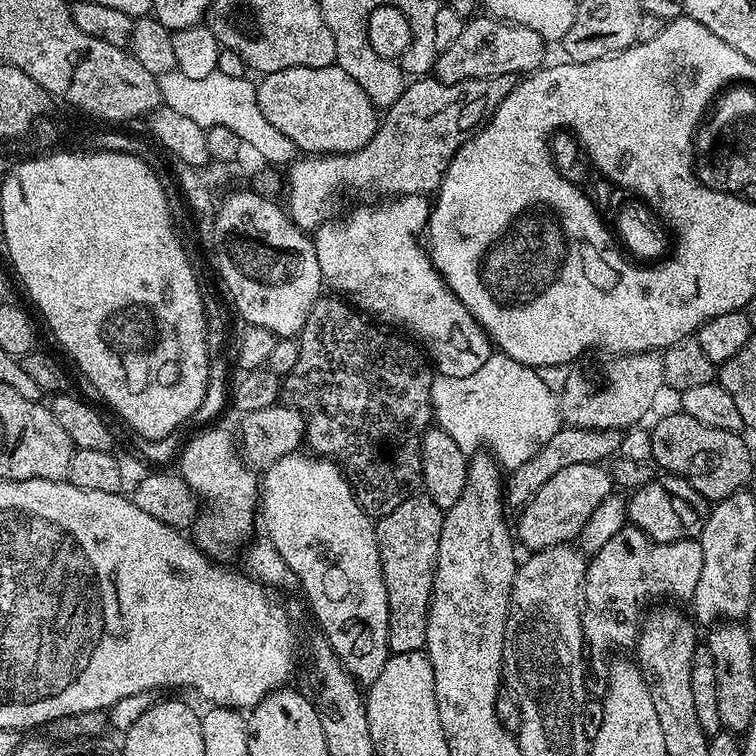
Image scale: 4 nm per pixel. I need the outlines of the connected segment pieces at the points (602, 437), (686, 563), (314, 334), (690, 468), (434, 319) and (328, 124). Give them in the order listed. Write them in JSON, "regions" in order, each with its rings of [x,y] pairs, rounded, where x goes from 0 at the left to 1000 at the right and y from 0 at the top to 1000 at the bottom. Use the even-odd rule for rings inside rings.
{"regions":[[[[743,563],[728,585],[722,586],[701,607],[680,620],[676,620],[669,635],[669,661],[673,668],[692,669],[702,661],[710,651],[733,627],[746,622],[749,616],[787,614],[803,610],[804,603],[811,604],[820,594],[821,573],[816,567],[791,570],[783,566],[754,566]]],[[[828,696],[812,712],[802,717],[802,722],[782,731],[778,753],[772,761],[771,796],[780,796],[783,804],[799,804],[799,810],[848,810],[853,808],[857,788],[868,788],[874,783],[878,788],[890,788],[894,794],[914,795],[918,780],[923,775],[923,763],[929,761],[929,722],[925,713],[898,714],[885,720],[869,720],[861,714],[848,698]]],[[[425,390],[423,396],[415,399],[415,405],[402,427],[402,435],[397,438],[394,446],[397,467],[389,487],[384,489],[380,497],[374,499],[373,513],[378,524],[381,519],[382,526],[388,529],[382,530],[401,546],[402,554],[406,556],[406,591],[413,591],[409,594],[414,599],[427,601],[430,604],[443,608],[455,620],[455,628],[460,631],[460,638],[466,643],[466,652],[471,655],[471,663],[476,665],[479,675],[493,685],[501,685],[516,680],[516,675],[526,675],[526,669],[532,669],[532,664],[537,664],[544,656],[549,656],[557,649],[561,628],[558,627],[556,578],[566,570],[574,556],[571,528],[569,526],[569,511],[571,509],[574,492],[563,475],[562,467],[544,448],[529,442],[520,442],[507,433],[503,433],[504,435],[496,434],[496,431],[503,433],[493,427],[491,422],[478,417],[464,401],[456,399],[448,390]]],[[[893,542],[885,550],[878,550],[868,562],[861,562],[862,574],[862,608],[880,626],[901,630],[923,648],[938,664],[959,661],[962,656],[970,656],[972,651],[983,651],[991,644],[989,634],[995,630],[995,598],[989,587],[983,582],[979,571],[962,571],[950,569],[944,563],[933,563],[923,558],[923,553],[913,553],[902,542]]],[[[560,258],[504,265],[508,265],[504,270],[487,270],[483,275],[468,276],[456,291],[450,291],[446,296],[430,294],[423,298],[417,308],[415,321],[427,374],[433,380],[435,376],[440,388],[464,398],[478,414],[499,425],[509,423],[503,426],[509,430],[520,429],[513,431],[533,437],[541,446],[549,447],[554,459],[569,472],[581,496],[616,500],[616,495],[627,495],[627,489],[638,485],[638,479],[653,470],[653,456],[630,419],[622,415],[619,406],[594,384],[587,366],[571,351],[571,341],[562,324],[550,319],[550,311],[554,307],[557,311],[566,295],[567,266],[561,266],[565,263]]],[[[447,87],[437,90],[385,90],[356,95],[343,102],[339,128],[347,151],[357,163],[373,172],[384,188],[402,204],[464,204],[479,198],[495,183],[500,168],[500,144],[489,135],[484,119]]]]}

